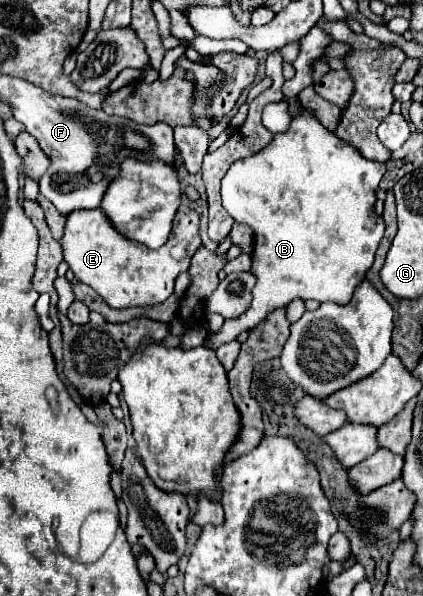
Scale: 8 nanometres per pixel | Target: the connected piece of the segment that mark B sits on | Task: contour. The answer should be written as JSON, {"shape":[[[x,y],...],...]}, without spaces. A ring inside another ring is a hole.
{"shape":[[[301,107],[299,115],[293,117],[291,121],[291,127],[289,131],[285,133],[279,133],[273,137],[273,141],[261,149],[255,157],[247,157],[247,159],[241,159],[241,161],[235,161],[227,175],[223,177],[223,183],[221,183],[221,197],[223,197],[223,207],[225,211],[237,221],[237,223],[245,223],[247,227],[251,227],[253,231],[253,237],[255,237],[255,245],[253,245],[253,265],[251,265],[251,273],[257,277],[257,283],[253,287],[253,301],[251,301],[251,307],[247,309],[247,313],[235,321],[227,321],[223,325],[223,329],[219,333],[213,333],[209,335],[209,343],[217,349],[221,343],[227,343],[227,341],[233,341],[241,331],[247,331],[247,329],[253,329],[257,327],[271,311],[275,309],[281,309],[281,307],[287,307],[293,299],[315,299],[315,301],[333,301],[333,303],[347,303],[351,301],[353,297],[353,291],[355,287],[365,279],[365,273],[369,271],[369,267],[373,265],[373,257],[375,257],[375,251],[379,247],[379,241],[383,239],[383,233],[385,233],[385,221],[383,217],[379,217],[375,211],[373,211],[373,205],[375,205],[375,191],[379,189],[379,181],[385,173],[385,163],[377,163],[377,161],[367,161],[365,157],[361,157],[361,153],[343,143],[335,133],[329,133],[315,117],[315,113],[311,113],[309,109]]]}

